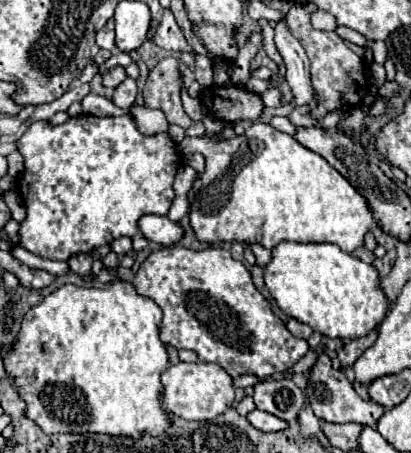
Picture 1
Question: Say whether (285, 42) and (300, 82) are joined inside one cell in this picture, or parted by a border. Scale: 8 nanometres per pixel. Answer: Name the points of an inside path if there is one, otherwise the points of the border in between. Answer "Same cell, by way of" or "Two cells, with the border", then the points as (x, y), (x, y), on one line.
Same cell, by way of (291, 62)

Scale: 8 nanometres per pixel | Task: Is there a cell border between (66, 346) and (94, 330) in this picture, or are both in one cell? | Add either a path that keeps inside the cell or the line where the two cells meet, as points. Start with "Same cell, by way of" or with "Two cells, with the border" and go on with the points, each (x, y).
Same cell, by way of (77, 344)

